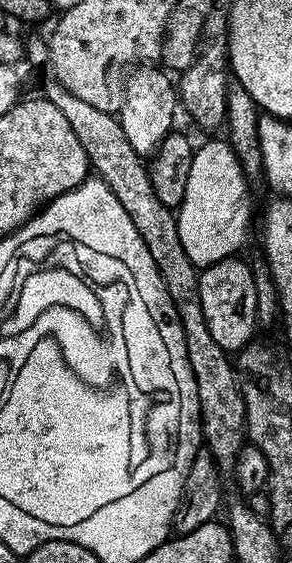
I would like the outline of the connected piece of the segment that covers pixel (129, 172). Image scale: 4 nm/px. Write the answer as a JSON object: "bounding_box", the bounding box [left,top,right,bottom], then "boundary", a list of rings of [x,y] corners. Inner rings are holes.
{"bounding_box":[44,76,247,472],"boundary":[[[52,76],[46,77],[44,97],[49,99],[59,112],[63,112],[63,117],[67,119],[67,124],[71,124],[75,136],[79,136],[79,144],[83,144],[83,152],[87,152],[87,160],[90,167],[95,171],[96,177],[115,192],[115,200],[123,204],[127,211],[127,216],[131,216],[131,224],[139,228],[139,236],[143,236],[143,244],[147,244],[147,252],[151,252],[151,260],[159,268],[159,276],[163,276],[163,284],[167,288],[167,296],[175,304],[175,312],[179,312],[179,320],[183,324],[185,333],[185,343],[187,344],[187,360],[191,364],[191,372],[195,376],[195,388],[199,396],[199,408],[201,409],[201,433],[204,445],[210,454],[213,455],[218,470],[222,472],[232,471],[237,464],[237,457],[241,454],[242,446],[246,445],[247,435],[245,433],[245,401],[241,395],[241,383],[237,380],[237,372],[230,355],[219,344],[215,344],[215,336],[211,336],[211,328],[207,328],[207,316],[203,316],[203,300],[199,300],[199,280],[201,275],[199,268],[183,252],[183,240],[179,240],[179,228],[177,227],[177,215],[155,192],[155,188],[149,179],[149,166],[144,162],[142,155],[131,148],[131,143],[127,141],[127,135],[123,133],[120,117],[99,112],[99,108],[87,104],[84,100],[79,100],[75,92],[68,90],[60,80]]]}

